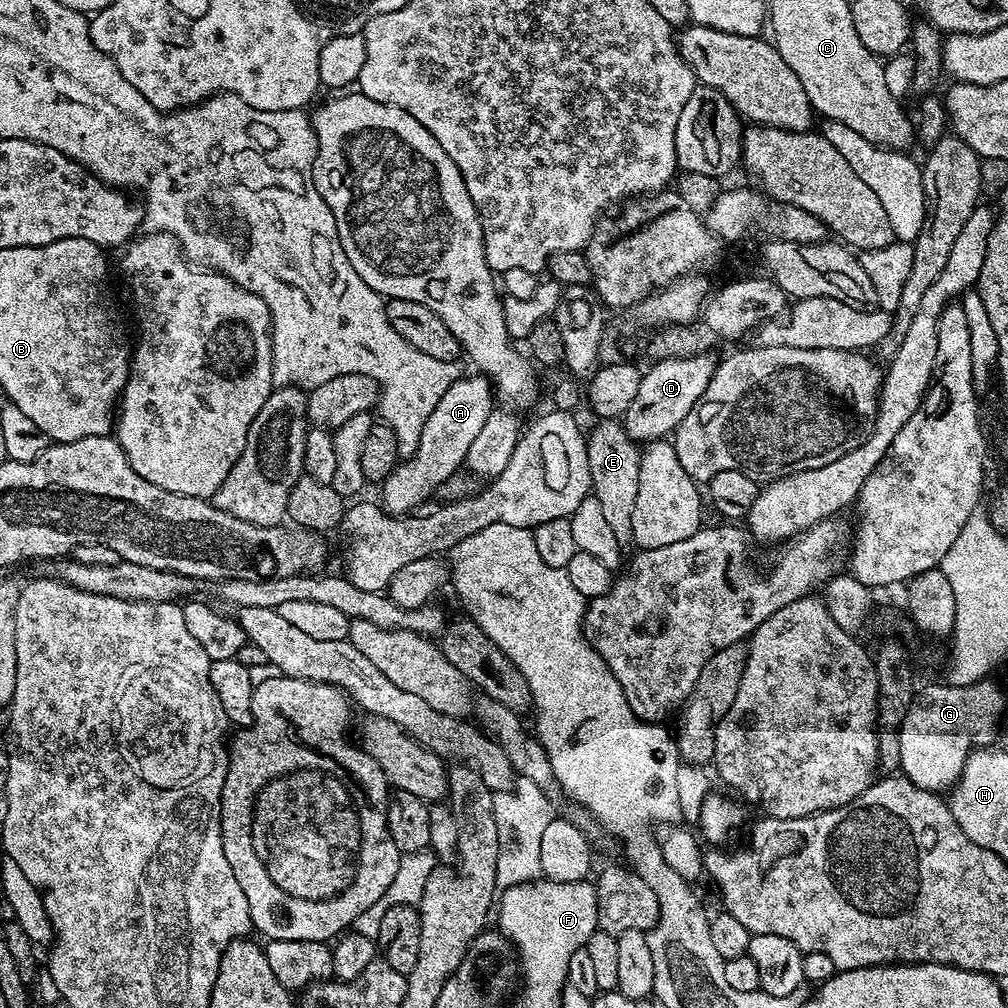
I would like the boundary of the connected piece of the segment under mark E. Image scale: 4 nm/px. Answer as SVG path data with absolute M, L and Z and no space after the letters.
M599 419L592 430L587 433L587 454L588 466L590 466L590 476L592 482L592 494L596 497L602 507L607 523L610 525L614 536L622 550L628 550L628 547L635 545L633 538L633 514L634 505L638 496L638 474L640 473L640 450L637 443L630 439L626 434L623 423L619 419L605 420Z

